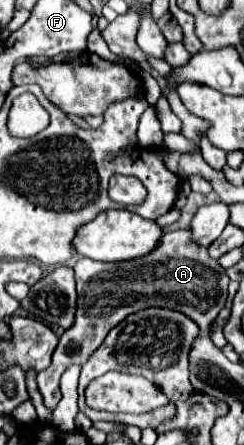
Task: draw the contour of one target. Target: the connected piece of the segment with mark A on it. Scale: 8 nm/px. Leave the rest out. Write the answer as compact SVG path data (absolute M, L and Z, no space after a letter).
M190 229L164 233L158 249L142 259L100 263L92 259L78 259L78 305L76 323L68 327L52 355L52 365L38 373L38 389L44 395L44 403L54 409L60 401L60 377L70 365L84 365L88 357L100 347L112 327L116 327L130 313L148 307L170 307L192 317L202 333L208 333L208 325L216 319L220 307L228 299L228 275L216 259L208 255L208 249L192 241Z

